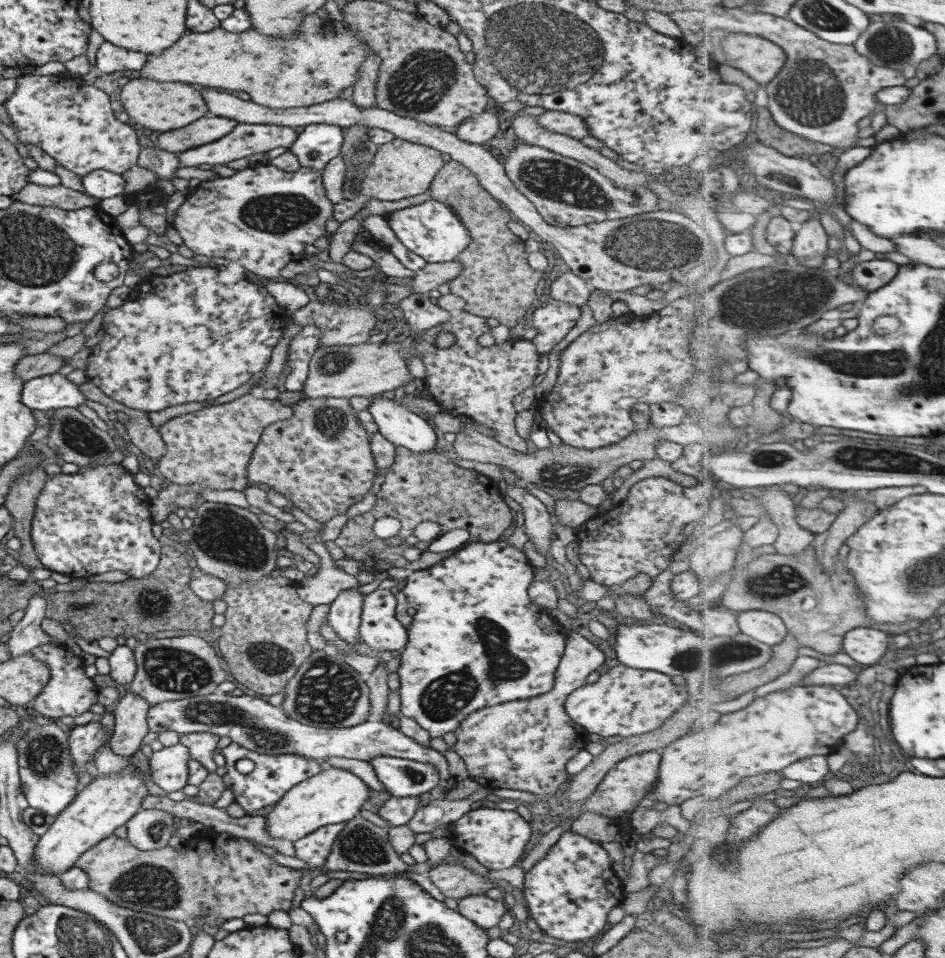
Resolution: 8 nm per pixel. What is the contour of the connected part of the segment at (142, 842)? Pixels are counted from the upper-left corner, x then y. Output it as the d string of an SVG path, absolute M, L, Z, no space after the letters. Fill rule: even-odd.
M144 809L126 824L127 840L138 850L166 848L174 828L173 813L159 809Z

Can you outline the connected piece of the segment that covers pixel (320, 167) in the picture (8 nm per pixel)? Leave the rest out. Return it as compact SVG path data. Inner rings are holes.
M326 123L307 124L304 131L295 138L288 150L298 157L302 167L323 172L328 162L341 153L343 138L343 128L341 126ZM310 152L316 152L318 155L310 157Z

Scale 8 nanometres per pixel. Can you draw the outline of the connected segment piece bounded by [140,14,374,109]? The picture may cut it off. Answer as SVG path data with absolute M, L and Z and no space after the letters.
M312 14L303 20L295 36L286 39L279 36L262 36L253 28L230 32L221 26L210 32L186 34L170 50L148 56L148 64L140 70L140 76L158 82L186 82L247 92L256 104L272 109L306 108L340 99L340 91L348 86L353 87L359 66L370 53L374 53L373 49L365 42L365 37L359 30L345 22L343 28L336 28L329 17L322 19Z

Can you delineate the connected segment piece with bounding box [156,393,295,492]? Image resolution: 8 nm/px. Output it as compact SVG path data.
M248 393L231 402L167 420L157 428L165 444L165 453L156 465L161 477L168 483L200 484L206 489L243 492L247 484L247 466L261 434L269 424L290 418L294 409L294 406L282 405L276 399Z

